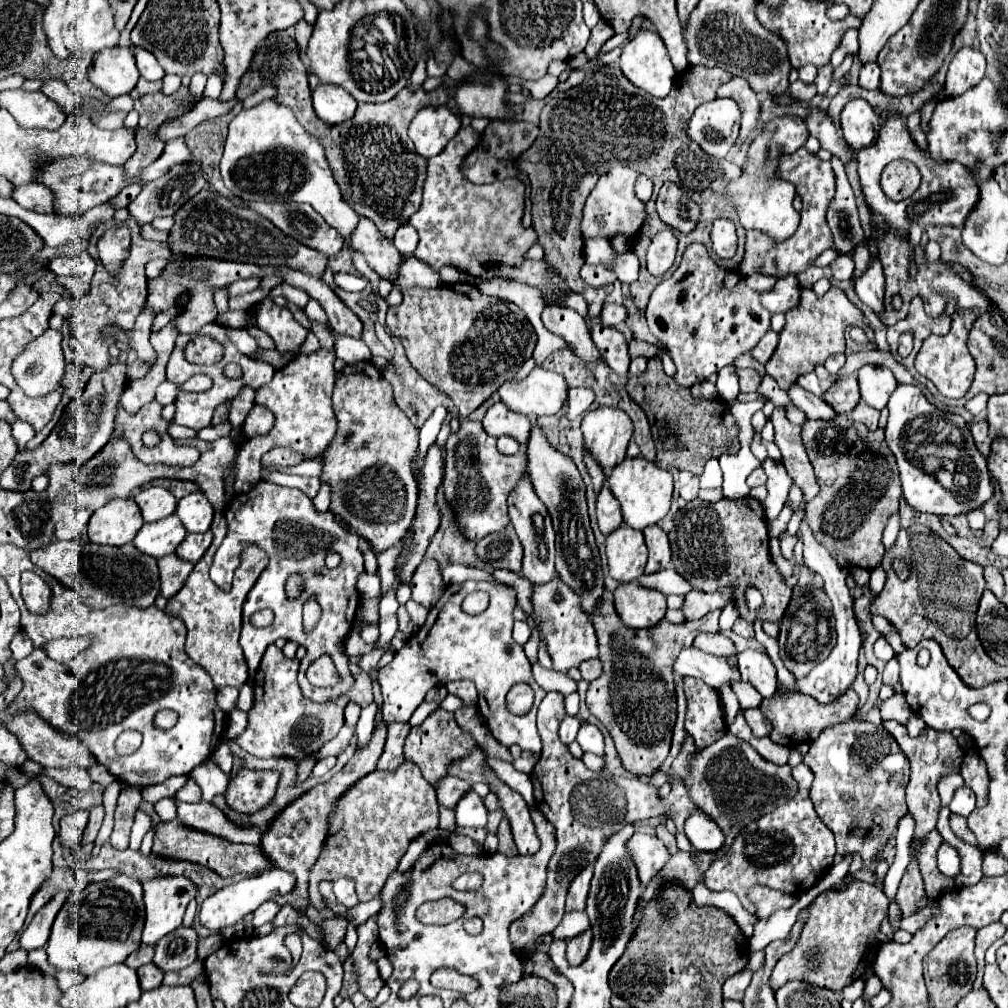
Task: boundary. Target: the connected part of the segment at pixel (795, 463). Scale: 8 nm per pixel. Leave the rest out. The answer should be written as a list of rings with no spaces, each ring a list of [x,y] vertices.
[[[775,407],[771,421],[775,425],[775,445],[783,453],[783,465],[787,467],[787,473],[793,477],[793,483],[803,489],[807,495],[807,501],[813,499],[819,491],[819,485],[813,475],[813,467],[807,459],[803,441],[801,441],[801,431],[803,425],[793,425],[787,415],[785,407]]]

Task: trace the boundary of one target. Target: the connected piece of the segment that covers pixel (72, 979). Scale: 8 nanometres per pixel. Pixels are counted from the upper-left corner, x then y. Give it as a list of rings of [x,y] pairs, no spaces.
[[[57,971],[57,981],[59,981],[59,987],[61,987],[61,991],[67,991],[69,987],[73,987],[73,985],[77,985],[77,983],[81,983],[85,977],[83,975],[79,975],[79,973],[71,973],[71,971]]]

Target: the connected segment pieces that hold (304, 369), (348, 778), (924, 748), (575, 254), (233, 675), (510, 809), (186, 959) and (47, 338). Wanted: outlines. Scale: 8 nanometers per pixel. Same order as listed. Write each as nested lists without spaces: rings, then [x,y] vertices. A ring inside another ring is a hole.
[[[320,348],[311,355],[297,357],[283,369],[279,369],[267,387],[257,389],[255,401],[263,403],[269,411],[275,413],[275,427],[267,435],[251,439],[251,443],[245,443],[241,447],[237,455],[239,475],[235,481],[235,493],[245,493],[253,489],[253,485],[259,481],[261,475],[261,457],[271,447],[289,447],[301,453],[305,459],[315,459],[329,447],[329,443],[337,433],[337,419],[331,407],[331,393],[335,385],[333,357],[335,357],[334,348],[330,351]]]
[[[385,725],[381,727],[381,731],[373,733],[371,743],[367,745],[367,749],[357,749],[355,755],[349,759],[349,763],[331,777],[331,781],[325,781],[321,785],[315,785],[313,789],[309,789],[307,793],[299,795],[295,801],[291,801],[283,811],[279,811],[279,815],[267,825],[267,831],[261,837],[261,843],[265,847],[265,851],[271,855],[271,859],[275,859],[279,869],[287,869],[287,871],[295,871],[297,879],[299,879],[299,887],[295,887],[295,891],[291,895],[285,895],[285,899],[277,899],[279,905],[293,905],[297,911],[305,913],[305,907],[309,905],[307,901],[307,887],[309,887],[309,871],[311,867],[317,863],[319,855],[321,855],[321,843],[327,837],[327,829],[329,829],[329,817],[337,811],[337,801],[365,775],[369,775],[371,771],[375,771],[377,761],[383,753],[383,743],[385,743]]]
[[[883,721],[881,725],[895,737],[895,741],[901,747],[901,751],[907,755],[907,759],[911,763],[911,781],[907,785],[907,807],[913,813],[915,823],[917,823],[915,837],[923,837],[929,831],[933,831],[935,825],[937,825],[937,813],[939,813],[939,807],[941,807],[939,793],[937,793],[939,775],[945,775],[945,773],[951,773],[951,771],[959,771],[961,759],[963,759],[963,751],[957,745],[957,741],[955,741],[955,737],[951,733],[939,733],[935,729],[927,729],[923,735],[911,739],[907,735],[905,725],[901,725],[897,721]]]
[[[603,65],[601,69],[597,69],[597,71],[593,71],[593,73],[589,73],[587,77],[585,77],[585,81],[581,83],[581,85],[577,85],[577,87],[571,87],[569,91],[559,91],[559,93],[555,93],[549,101],[547,101],[547,105],[543,107],[543,113],[541,113],[541,125],[539,125],[539,137],[535,139],[535,143],[519,157],[519,159],[515,159],[515,167],[519,169],[519,171],[523,171],[523,173],[527,173],[527,177],[529,177],[529,181],[531,181],[531,203],[533,203],[533,229],[535,229],[535,233],[537,233],[537,243],[541,243],[541,247],[545,249],[545,261],[559,273],[559,277],[567,283],[567,287],[571,289],[571,291],[575,291],[575,293],[581,293],[583,297],[585,297],[585,301],[587,301],[587,317],[585,317],[585,321],[587,323],[591,323],[593,319],[597,319],[599,315],[601,315],[601,309],[603,309],[603,303],[605,303],[605,299],[607,299],[607,295],[613,291],[611,289],[611,285],[603,285],[603,287],[599,287],[599,289],[593,289],[593,287],[589,287],[589,285],[585,285],[583,283],[583,279],[579,277],[579,269],[583,267],[583,237],[581,237],[581,231],[579,231],[579,219],[581,219],[581,209],[583,209],[583,203],[585,203],[585,199],[587,199],[587,195],[591,193],[591,189],[595,187],[595,183],[597,183],[597,179],[603,175],[603,173],[607,173],[613,165],[615,165],[615,161],[619,161],[619,163],[623,163],[623,165],[629,165],[629,167],[635,167],[635,171],[639,171],[639,173],[643,173],[643,175],[647,175],[653,183],[655,183],[655,187],[653,187],[653,193],[651,196],[651,201],[647,203],[647,219],[645,219],[644,224],[638,231],[637,235],[632,239],[631,249],[637,255],[637,257],[641,257],[641,259],[645,259],[646,265],[646,254],[645,253],[645,245],[650,245],[655,236],[660,231],[664,229],[672,229],[673,234],[679,240],[678,242],[678,250],[676,254],[676,259],[674,261],[673,266],[669,271],[671,271],[671,275],[673,272],[679,267],[681,263],[681,259],[684,251],[691,243],[703,243],[706,246],[709,254],[712,254],[712,245],[711,239],[709,239],[709,233],[711,233],[711,228],[713,225],[713,221],[715,221],[715,217],[719,217],[719,215],[727,215],[729,219],[735,219],[735,226],[738,236],[738,251],[737,251],[737,261],[741,263],[741,259],[744,257],[745,253],[745,241],[746,241],[746,230],[743,228],[741,223],[739,222],[739,213],[735,211],[735,207],[731,205],[731,201],[727,201],[727,197],[725,197],[725,185],[731,181],[731,179],[739,179],[742,174],[742,170],[739,167],[735,167],[735,163],[733,161],[727,161],[727,159],[717,159],[717,157],[709,157],[697,143],[691,143],[689,141],[689,137],[687,137],[687,133],[685,133],[685,129],[687,129],[687,121],[689,121],[689,117],[691,117],[691,113],[701,105],[701,103],[705,103],[705,101],[713,101],[715,97],[717,97],[717,89],[723,85],[723,83],[727,83],[731,79],[731,75],[727,73],[727,71],[723,71],[723,69],[709,69],[709,67],[687,67],[683,73],[679,73],[677,75],[677,79],[675,79],[675,83],[673,83],[673,89],[671,89],[671,93],[667,95],[667,97],[663,97],[663,99],[657,99],[657,97],[653,97],[653,95],[647,95],[643,89],[639,89],[639,87],[635,87],[625,75],[623,75],[623,71],[619,69],[619,67],[611,67],[611,65]],[[667,181],[673,181],[673,183],[677,183],[679,187],[681,187],[681,191],[687,195],[687,197],[691,197],[691,201],[695,201],[699,207],[701,207],[701,217],[699,217],[699,223],[697,223],[697,227],[693,229],[692,232],[688,234],[681,233],[674,228],[669,227],[663,221],[661,221],[657,210],[656,210],[656,200],[661,189],[661,185],[663,183],[667,183]]]
[[[215,511],[211,531],[213,533],[212,545],[206,551],[201,561],[195,564],[193,573],[189,575],[183,589],[169,599],[165,613],[173,617],[181,617],[187,627],[187,643],[185,651],[187,655],[207,669],[217,689],[233,687],[241,689],[247,683],[247,663],[243,659],[243,651],[239,647],[239,633],[241,633],[241,611],[243,601],[247,599],[247,593],[253,589],[255,579],[259,579],[261,571],[267,567],[269,557],[267,553],[257,545],[247,545],[241,553],[241,563],[235,571],[233,589],[229,592],[219,589],[209,577],[209,569],[218,546],[220,530],[224,530],[226,522],[223,511]]]
[[[487,763],[483,767],[483,777],[487,777],[489,787],[499,795],[501,809],[511,823],[513,839],[517,843],[519,853],[523,853],[523,855],[535,853],[539,849],[539,839],[535,835],[535,827],[533,827],[533,821],[531,821],[531,815],[529,815],[529,807],[527,807],[523,795],[513,791],[507,783],[503,783]]]
[[[179,927],[165,935],[155,945],[153,963],[163,971],[177,971],[191,965],[197,959],[197,933],[193,929]]]
[[[47,329],[13,361],[11,373],[27,397],[43,397],[61,387],[65,373],[61,339],[61,331]]]

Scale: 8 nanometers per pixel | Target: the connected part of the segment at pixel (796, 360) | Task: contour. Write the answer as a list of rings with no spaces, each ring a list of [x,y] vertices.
[[[831,287],[823,297],[817,297],[813,289],[801,289],[799,305],[785,313],[787,323],[779,333],[779,345],[765,365],[765,371],[777,379],[781,389],[787,389],[799,375],[811,373],[827,357],[845,353],[845,329],[857,321],[863,321],[863,313],[845,297],[837,287]]]

